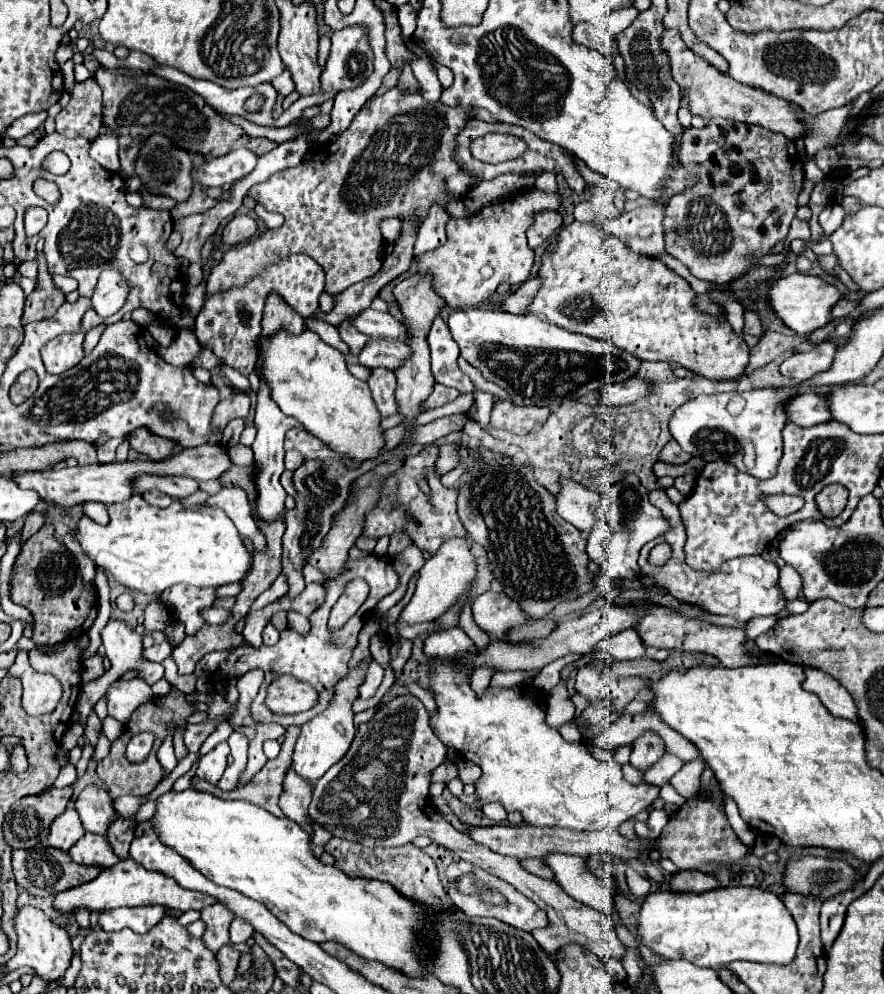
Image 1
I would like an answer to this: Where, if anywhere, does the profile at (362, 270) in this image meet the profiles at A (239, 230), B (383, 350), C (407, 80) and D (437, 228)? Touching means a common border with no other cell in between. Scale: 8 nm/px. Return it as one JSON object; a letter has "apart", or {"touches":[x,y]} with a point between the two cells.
{"A":{"touches":[247,241]},"B":"apart","C":{"touches":[407,91]},"D":{"touches":[429,209]}}

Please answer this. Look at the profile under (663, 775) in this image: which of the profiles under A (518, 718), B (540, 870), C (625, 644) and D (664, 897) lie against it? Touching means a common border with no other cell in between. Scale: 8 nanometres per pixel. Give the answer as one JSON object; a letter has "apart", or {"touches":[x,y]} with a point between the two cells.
{"A":{"touches":[650,782]},"B":"apart","C":"apart","D":"apart"}

